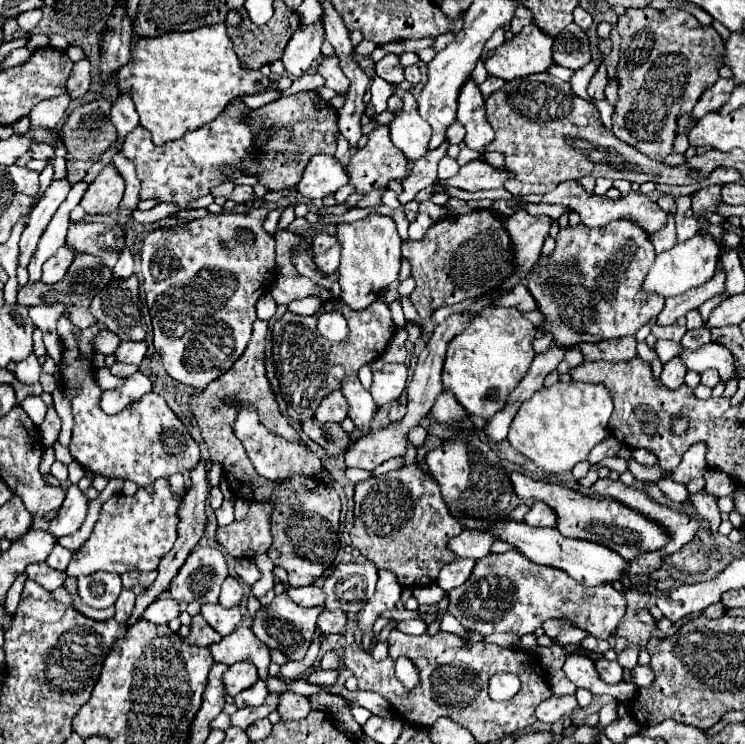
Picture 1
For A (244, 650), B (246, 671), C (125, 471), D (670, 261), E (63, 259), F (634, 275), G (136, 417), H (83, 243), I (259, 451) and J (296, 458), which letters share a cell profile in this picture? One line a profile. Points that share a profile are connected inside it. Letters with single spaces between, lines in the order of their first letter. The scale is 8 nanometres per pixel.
A
B
C G
D
E
F
H
I J

